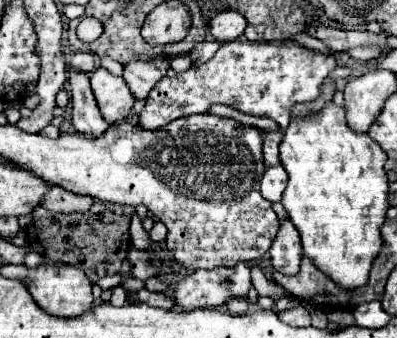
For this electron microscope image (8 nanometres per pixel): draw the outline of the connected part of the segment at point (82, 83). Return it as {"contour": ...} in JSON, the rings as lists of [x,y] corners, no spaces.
{"contour":[[[69,70],[69,86],[71,86],[71,106],[73,106],[75,130],[89,138],[101,136],[109,128],[109,124],[103,120],[97,108],[97,102],[89,86],[89,76]]]}

